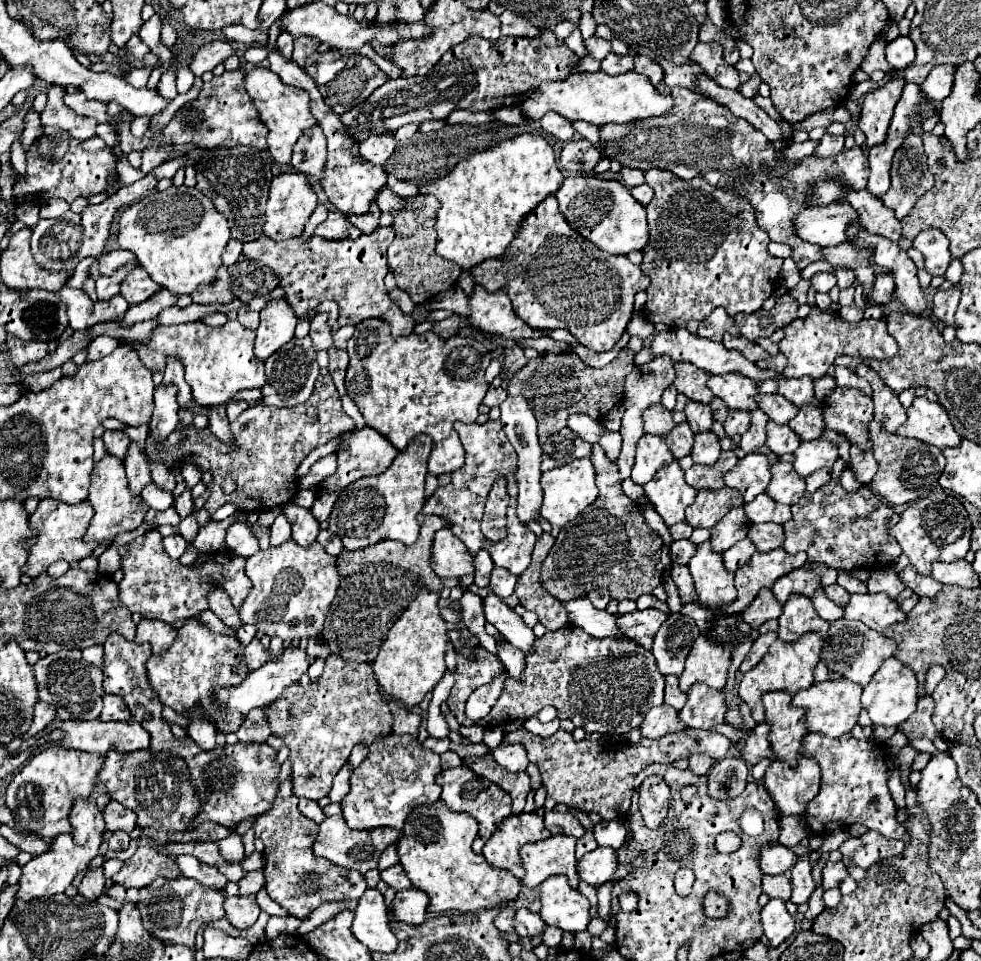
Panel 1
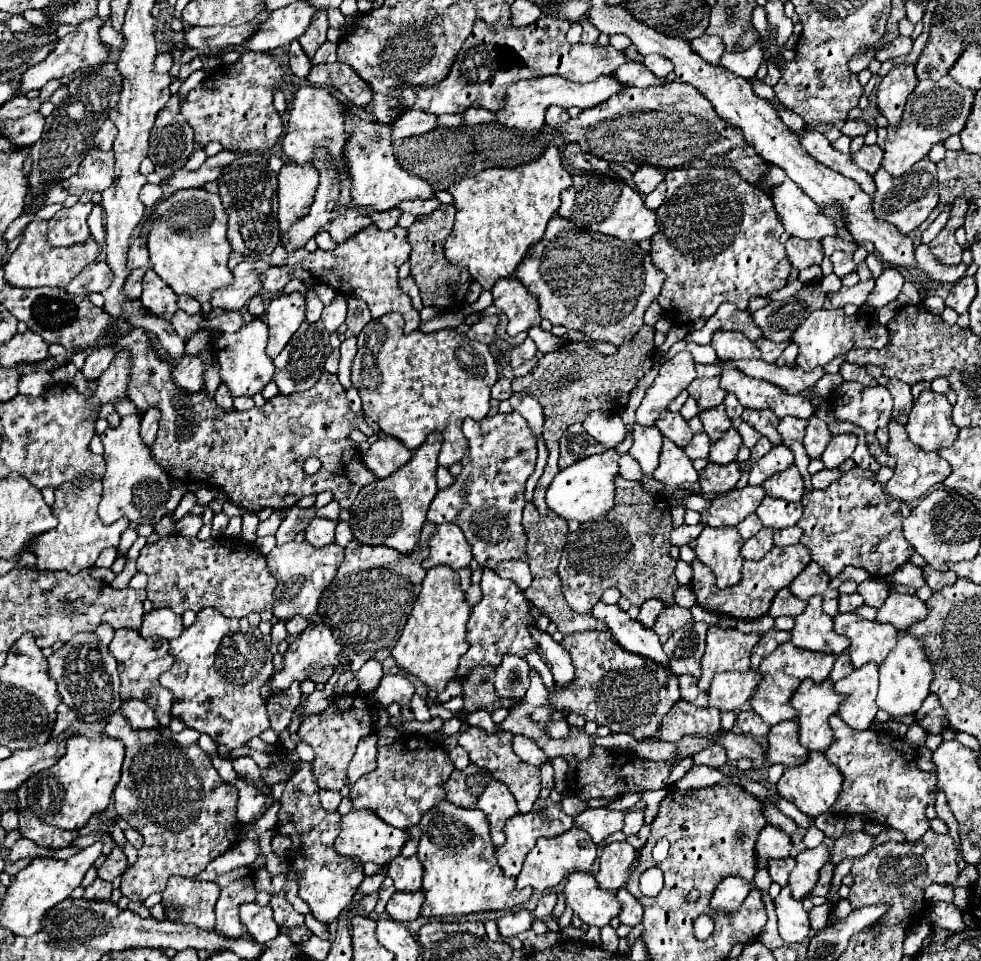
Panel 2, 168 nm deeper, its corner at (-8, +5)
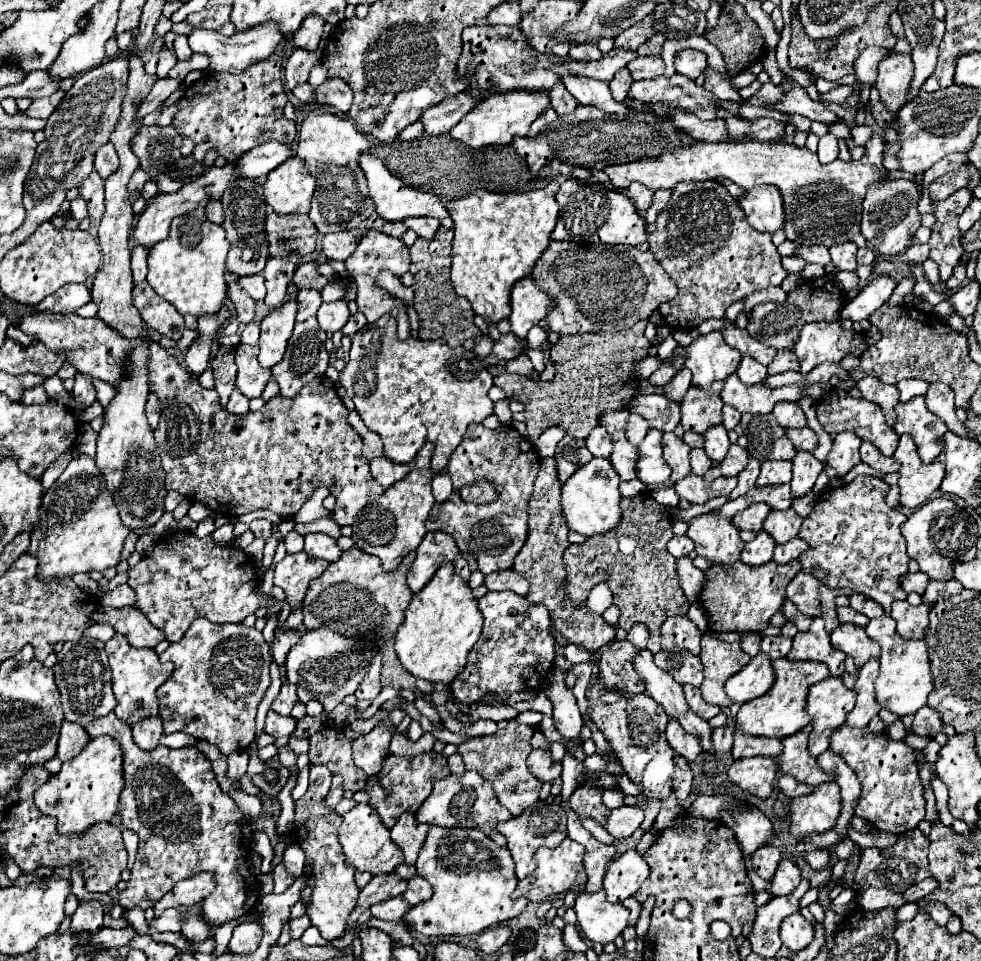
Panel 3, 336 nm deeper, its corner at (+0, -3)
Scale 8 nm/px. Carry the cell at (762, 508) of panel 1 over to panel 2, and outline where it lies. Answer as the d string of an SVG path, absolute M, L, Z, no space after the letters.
M765 496L757 508L757 516L761 518L763 526L773 530L795 526L801 520L801 514L803 514L801 502L787 502L773 496Z

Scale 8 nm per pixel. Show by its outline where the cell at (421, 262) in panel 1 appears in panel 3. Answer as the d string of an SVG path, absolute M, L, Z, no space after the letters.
M439 228L433 240L417 238L417 242L411 246L411 274L415 276L413 306L421 320L419 338L429 338L429 340L443 338L447 340L449 346L461 346L469 338L481 338L483 332L473 322L475 312L467 304L467 300L455 294L455 288L449 280L451 242L453 242L453 232Z

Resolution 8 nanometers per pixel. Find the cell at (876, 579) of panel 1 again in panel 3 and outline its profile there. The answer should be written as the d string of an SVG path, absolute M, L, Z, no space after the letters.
M907 572L905 576L901 576L901 588L903 588L905 592L923 594L925 588L927 588L927 582L929 582L929 578L927 578L923 572L917 572L917 574Z

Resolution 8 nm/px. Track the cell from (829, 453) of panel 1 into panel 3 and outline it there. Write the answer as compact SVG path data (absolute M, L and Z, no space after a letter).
M839 432L833 440L833 448L829 452L827 466L835 468L839 476L845 476L853 466L857 466L861 462L859 446L861 446L861 438L855 436L855 432L853 434Z

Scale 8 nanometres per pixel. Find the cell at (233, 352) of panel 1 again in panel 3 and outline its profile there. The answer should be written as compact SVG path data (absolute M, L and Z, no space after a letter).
M239 344L235 348L235 362L239 368L237 374L237 388L247 396L247 398L259 398L271 378L271 372L265 370L259 360L257 360L259 348L257 346L245 346Z

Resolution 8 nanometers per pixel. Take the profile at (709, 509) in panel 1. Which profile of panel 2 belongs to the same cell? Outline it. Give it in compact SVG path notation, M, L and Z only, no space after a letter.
M747 484L741 490L731 490L727 494L717 494L711 500L707 512L701 512L701 522L707 526L735 526L747 514L753 514L763 500L765 492L761 486Z

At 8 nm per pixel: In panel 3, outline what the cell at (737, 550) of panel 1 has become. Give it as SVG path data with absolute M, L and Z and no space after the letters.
M761 530L755 536L755 540L745 544L745 548L741 550L741 560L749 566L761 566L773 558L773 548L775 540L771 540L771 536L767 536L767 532Z

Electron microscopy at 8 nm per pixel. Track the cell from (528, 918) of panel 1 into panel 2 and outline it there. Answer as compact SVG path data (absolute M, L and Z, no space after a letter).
M523 908L523 910L517 910L517 912L513 910L513 912L507 912L505 916L501 916L497 920L497 926L503 936L517 936L517 934L529 930L533 922L535 922L533 912Z

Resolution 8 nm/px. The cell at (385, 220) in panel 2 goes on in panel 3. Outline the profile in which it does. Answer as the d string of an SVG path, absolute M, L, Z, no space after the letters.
M385 222L379 232L387 234L387 236L395 236L395 238L403 238L403 234L407 232L407 226L403 222Z

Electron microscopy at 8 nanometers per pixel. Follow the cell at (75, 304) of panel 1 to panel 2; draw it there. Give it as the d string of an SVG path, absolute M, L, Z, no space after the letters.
M143 266L143 268L137 268L129 278L127 278L127 284L123 286L123 294L125 296L131 296L133 300L137 300L141 296L141 278L143 274L147 272L149 266Z

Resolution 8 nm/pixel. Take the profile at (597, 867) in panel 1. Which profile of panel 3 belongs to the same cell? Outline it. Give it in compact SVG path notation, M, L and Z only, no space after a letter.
M635 850L619 854L611 860L607 874L603 878L603 888L611 904L619 904L625 898L631 898L649 876L649 864Z

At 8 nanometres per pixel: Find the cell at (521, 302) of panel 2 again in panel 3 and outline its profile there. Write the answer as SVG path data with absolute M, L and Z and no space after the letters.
M523 278L511 292L511 308L511 330L523 340L527 332L555 308L555 298L537 288L533 278Z

